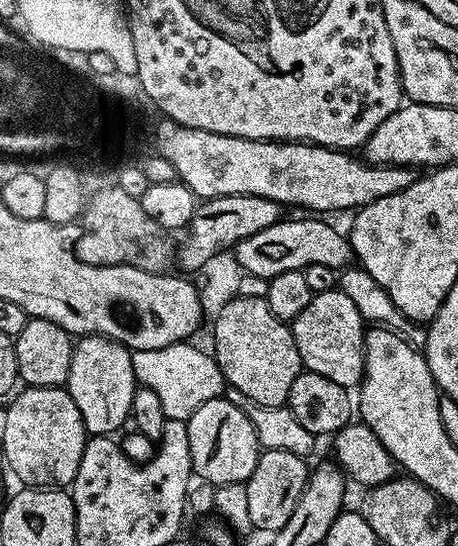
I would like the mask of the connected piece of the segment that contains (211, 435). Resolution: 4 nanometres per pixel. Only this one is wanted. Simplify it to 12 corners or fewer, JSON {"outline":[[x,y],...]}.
{"outline":[[220,396],[186,422],[192,472],[247,482],[262,448],[247,414]]}

